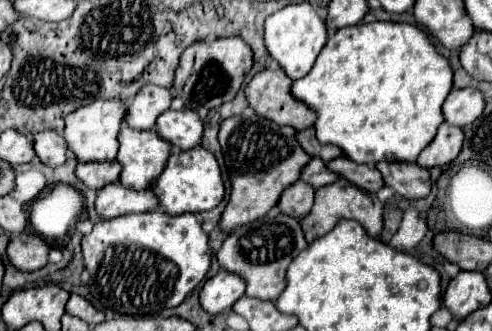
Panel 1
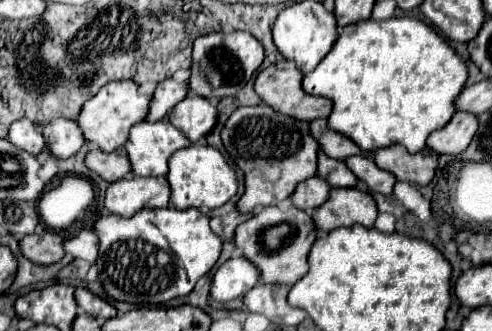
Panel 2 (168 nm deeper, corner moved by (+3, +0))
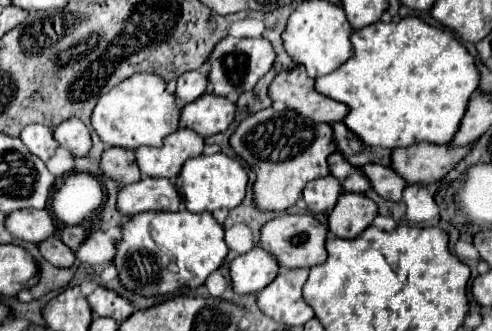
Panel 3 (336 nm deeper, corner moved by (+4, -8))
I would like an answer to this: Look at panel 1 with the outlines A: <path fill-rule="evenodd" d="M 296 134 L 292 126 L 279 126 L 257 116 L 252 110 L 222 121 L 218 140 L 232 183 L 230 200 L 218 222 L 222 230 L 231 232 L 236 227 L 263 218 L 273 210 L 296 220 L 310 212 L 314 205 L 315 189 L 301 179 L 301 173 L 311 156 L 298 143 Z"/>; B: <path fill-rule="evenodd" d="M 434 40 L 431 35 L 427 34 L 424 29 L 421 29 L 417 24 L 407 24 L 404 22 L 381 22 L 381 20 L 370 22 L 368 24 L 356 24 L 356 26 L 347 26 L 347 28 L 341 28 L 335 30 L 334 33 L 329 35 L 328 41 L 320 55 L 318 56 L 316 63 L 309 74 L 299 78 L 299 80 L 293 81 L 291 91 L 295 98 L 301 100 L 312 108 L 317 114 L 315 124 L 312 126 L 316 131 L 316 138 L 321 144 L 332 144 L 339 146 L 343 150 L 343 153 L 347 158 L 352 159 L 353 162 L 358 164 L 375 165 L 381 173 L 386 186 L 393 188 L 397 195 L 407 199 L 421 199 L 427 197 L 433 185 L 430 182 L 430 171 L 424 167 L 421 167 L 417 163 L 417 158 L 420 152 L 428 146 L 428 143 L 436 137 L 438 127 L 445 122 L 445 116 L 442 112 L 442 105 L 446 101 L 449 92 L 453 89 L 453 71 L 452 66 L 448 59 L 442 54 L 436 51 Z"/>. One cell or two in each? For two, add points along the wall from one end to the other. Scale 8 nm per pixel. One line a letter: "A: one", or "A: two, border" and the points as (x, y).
A: two, border (300, 179), (294, 181), (280, 195), (275, 207), (276, 209)
B: two, border (416, 163), (413, 161), (385, 159), (378, 161), (375, 165)

